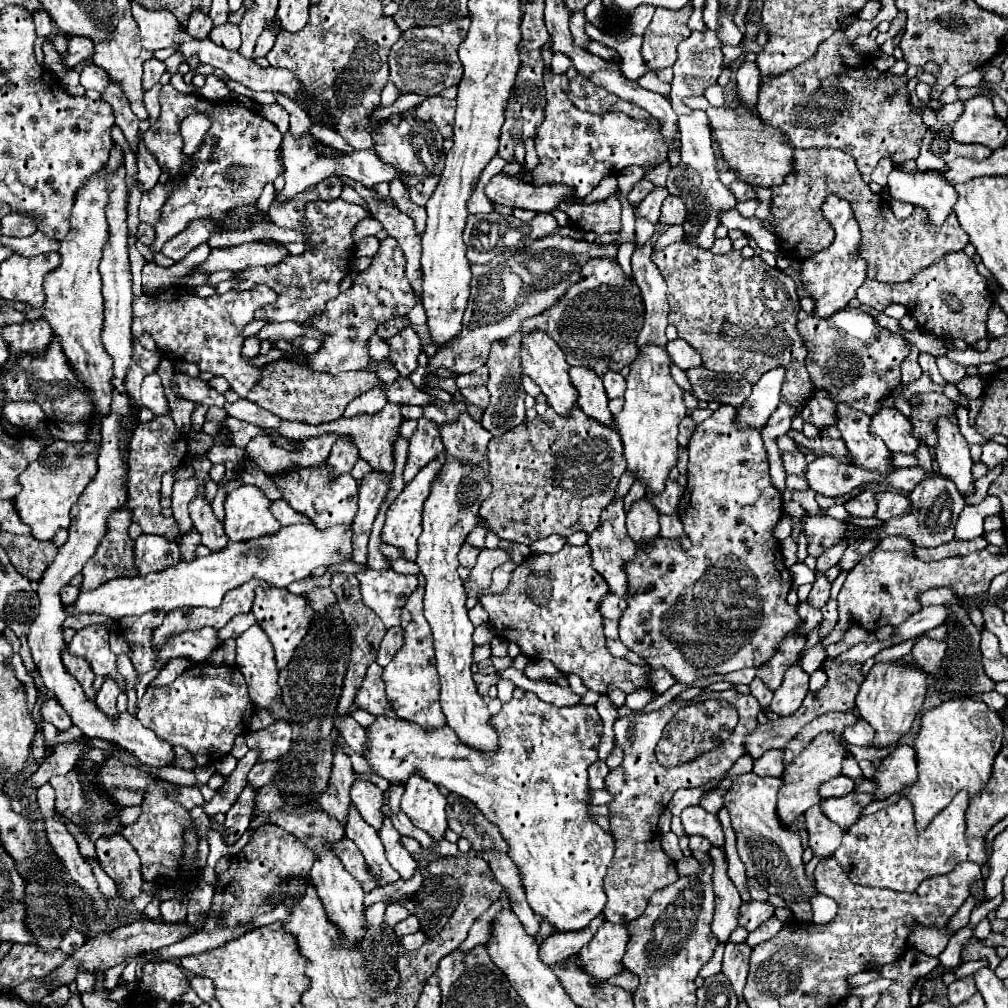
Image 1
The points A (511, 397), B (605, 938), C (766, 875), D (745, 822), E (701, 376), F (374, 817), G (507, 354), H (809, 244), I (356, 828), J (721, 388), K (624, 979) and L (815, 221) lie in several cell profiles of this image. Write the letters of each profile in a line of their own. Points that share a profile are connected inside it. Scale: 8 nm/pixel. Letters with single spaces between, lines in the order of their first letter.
A G
B
C D
E J
F
H L
I
K

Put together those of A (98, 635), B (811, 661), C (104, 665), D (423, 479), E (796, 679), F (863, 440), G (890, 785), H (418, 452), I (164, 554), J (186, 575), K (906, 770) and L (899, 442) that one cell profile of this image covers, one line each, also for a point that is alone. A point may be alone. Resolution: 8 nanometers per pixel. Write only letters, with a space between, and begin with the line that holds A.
A C
B
D
E
F
G K
H
I
J
L

